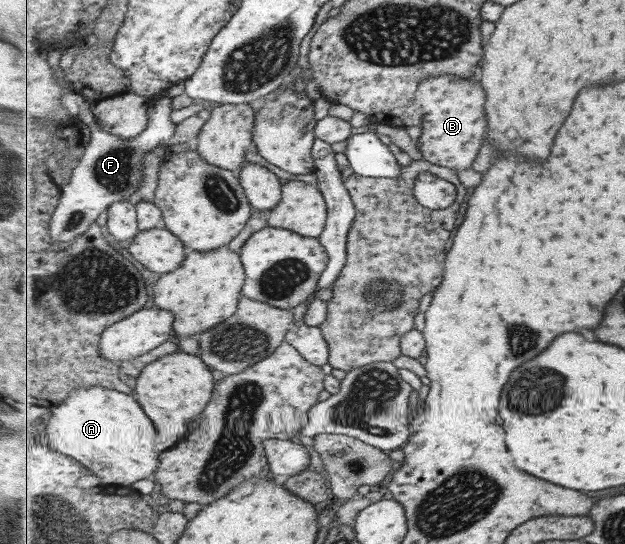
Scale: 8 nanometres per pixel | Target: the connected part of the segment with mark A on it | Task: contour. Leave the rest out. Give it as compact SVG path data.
M103 387L72 388L72 394L60 405L51 407L53 416L47 423L50 446L81 462L90 472L101 478L102 485L130 487L140 480L151 479L160 468L160 454L156 450L158 430L133 393L122 393Z

